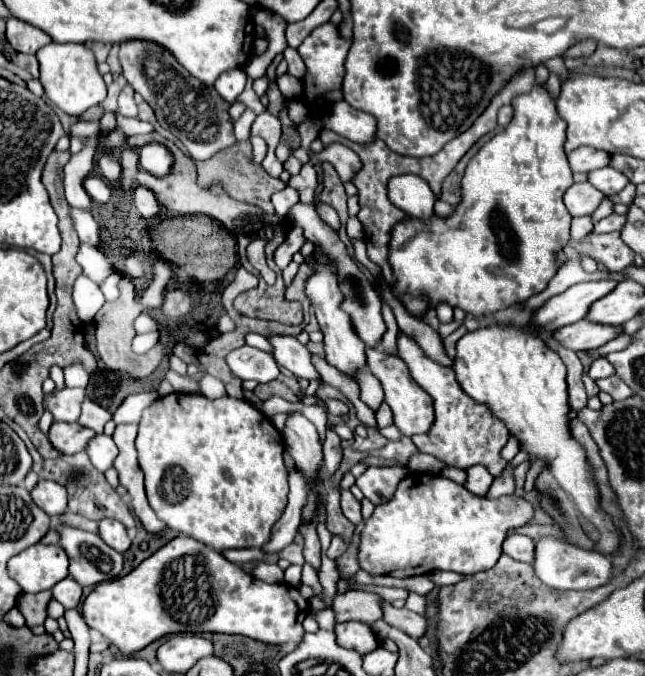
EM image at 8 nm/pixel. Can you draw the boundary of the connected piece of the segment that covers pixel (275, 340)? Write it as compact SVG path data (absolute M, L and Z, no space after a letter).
M270 335L268 337L270 345L272 345L272 353L278 361L278 365L286 367L288 371L292 371L294 375L302 377L302 379L320 379L318 371L314 369L312 361L310 361L310 353L308 349L290 335Z

